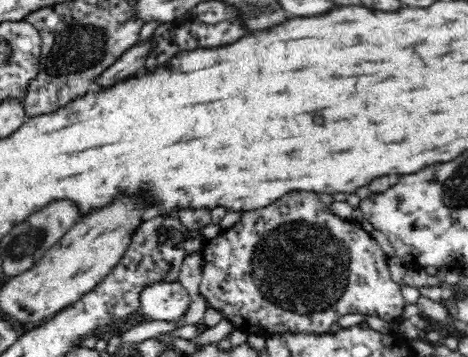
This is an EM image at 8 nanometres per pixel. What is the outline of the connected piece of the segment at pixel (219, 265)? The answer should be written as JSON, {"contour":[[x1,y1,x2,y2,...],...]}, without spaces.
{"contour":[[288,193,280,201,274,201,272,205,262,209,244,210,241,212,241,219,232,227,226,228,220,232,215,239,207,240,203,244,202,255,204,256,204,271,202,271,202,282,200,285,200,295,207,303,222,314,223,318,229,320,234,329,242,331,245,334,269,336,279,333,311,333,323,334,330,329,331,325,337,323,338,319,348,314,368,315,380,318,385,323,398,322,403,318,403,312,407,303,402,298,401,286,394,283,390,278,388,267,388,258,380,245,374,241,370,234,370,228,367,225,358,224,350,219,340,218,332,212,330,205,322,203,316,193]]}

